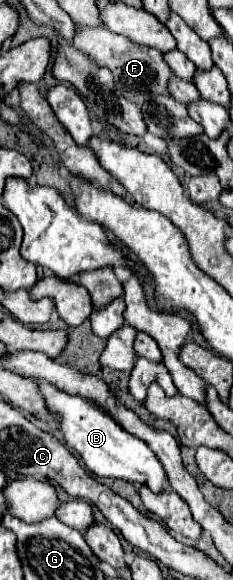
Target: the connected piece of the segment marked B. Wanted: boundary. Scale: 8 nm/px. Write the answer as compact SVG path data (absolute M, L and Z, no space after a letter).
M40 382L40 390L48 402L48 408L60 418L62 436L84 460L84 464L96 474L106 478L122 478L128 482L138 482L148 486L152 492L166 492L172 490L168 484L168 476L162 470L164 466L156 458L156 454L148 448L148 444L128 432L124 432L114 418L100 412L96 404L84 400L80 396L66 394L48 382Z

